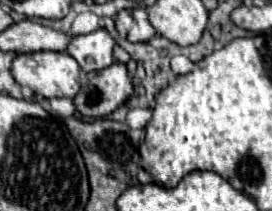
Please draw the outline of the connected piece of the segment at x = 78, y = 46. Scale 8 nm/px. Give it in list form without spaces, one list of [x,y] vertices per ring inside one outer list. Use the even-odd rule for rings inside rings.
[[[98,28],[90,34],[74,36],[68,44],[68,54],[80,64],[84,72],[92,72],[92,70],[102,70],[110,66],[110,62],[114,62],[112,48],[114,40],[108,34],[108,30]]]

